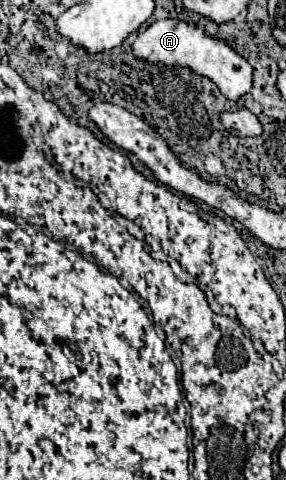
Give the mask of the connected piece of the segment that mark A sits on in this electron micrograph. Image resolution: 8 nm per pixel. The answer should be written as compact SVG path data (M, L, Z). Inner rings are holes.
M177 19L153 21L133 41L133 55L153 65L187 67L193 73L211 79L229 101L237 101L239 97L251 91L253 67L249 67L249 63L237 51L233 51L225 41L213 39L201 27L187 25L185 21L177 21Z

